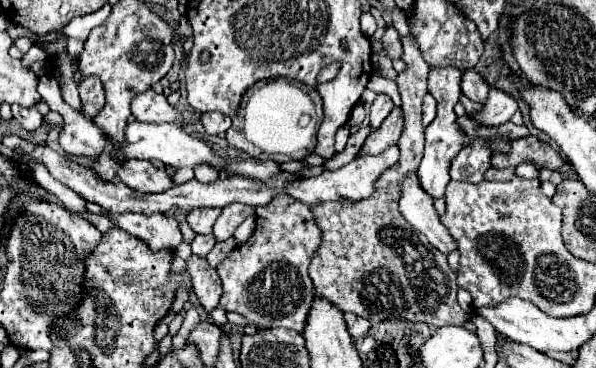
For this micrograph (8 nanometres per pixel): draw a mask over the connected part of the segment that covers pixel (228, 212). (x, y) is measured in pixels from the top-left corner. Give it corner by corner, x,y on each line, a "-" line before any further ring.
231,203
223,209
223,213
219,215
219,219
213,225
213,237
215,241
225,241
233,235
233,231
237,229
239,223
243,223
243,219
247,215
253,213
253,207
243,205
243,203

